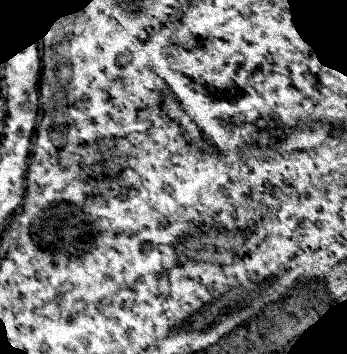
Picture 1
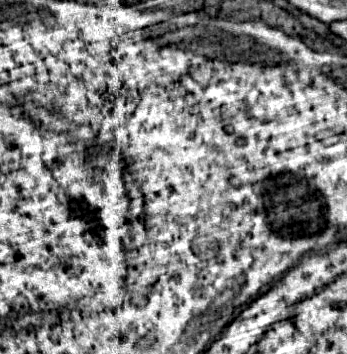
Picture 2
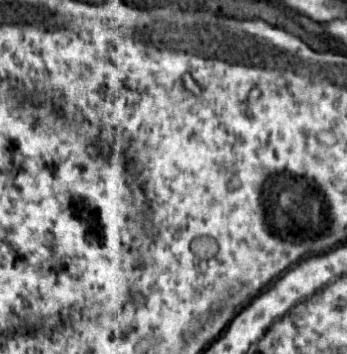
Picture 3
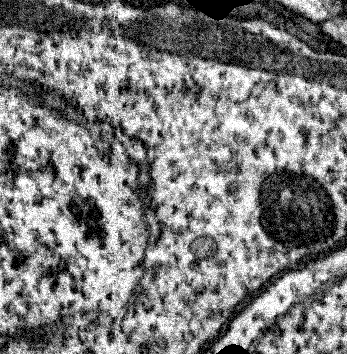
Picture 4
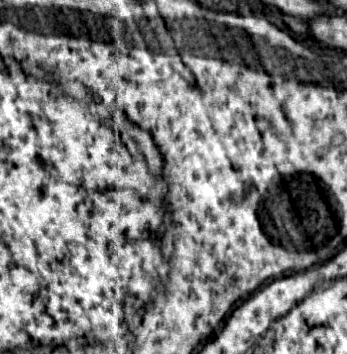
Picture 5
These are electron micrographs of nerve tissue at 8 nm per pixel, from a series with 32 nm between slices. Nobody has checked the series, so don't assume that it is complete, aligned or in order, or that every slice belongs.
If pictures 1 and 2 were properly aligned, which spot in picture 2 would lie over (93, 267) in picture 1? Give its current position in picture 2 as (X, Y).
(293, 158)

